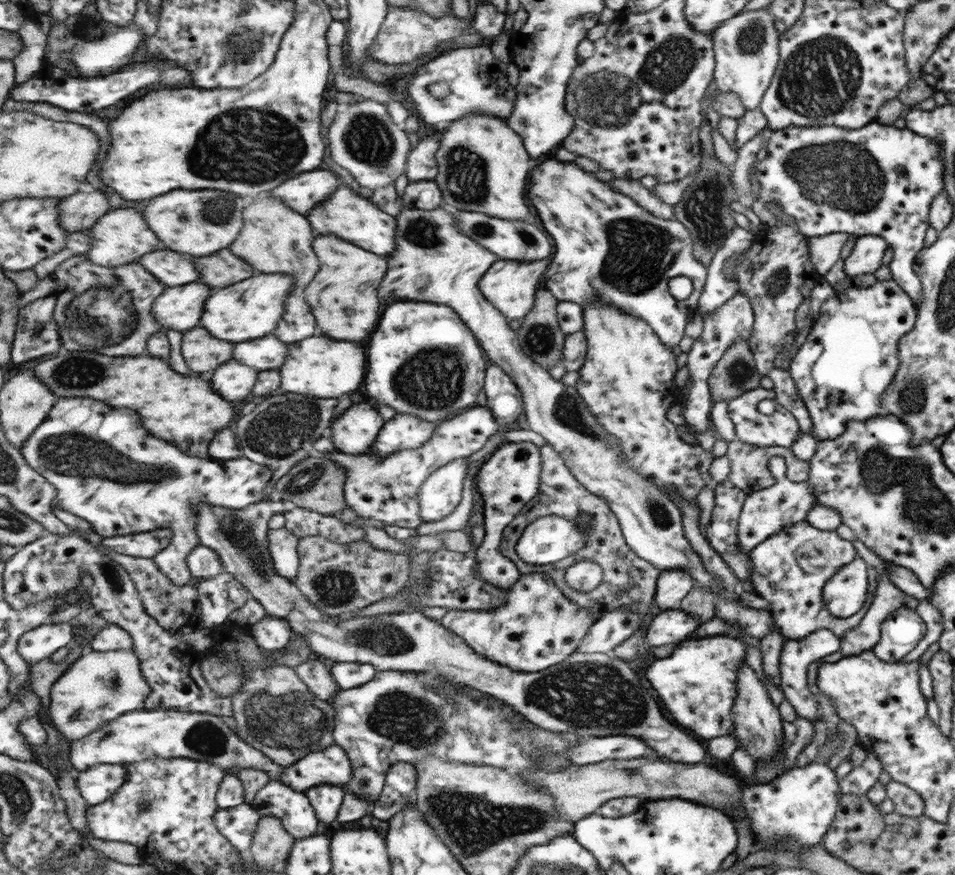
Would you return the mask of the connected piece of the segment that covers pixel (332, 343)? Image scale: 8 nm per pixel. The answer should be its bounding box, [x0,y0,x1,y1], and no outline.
[281,334,369,398]

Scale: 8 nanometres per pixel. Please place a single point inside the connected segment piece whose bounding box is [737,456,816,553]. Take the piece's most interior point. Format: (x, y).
(766, 511)

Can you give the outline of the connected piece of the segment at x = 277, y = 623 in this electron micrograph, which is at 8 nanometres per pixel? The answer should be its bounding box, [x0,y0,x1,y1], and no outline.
[251,614,294,652]

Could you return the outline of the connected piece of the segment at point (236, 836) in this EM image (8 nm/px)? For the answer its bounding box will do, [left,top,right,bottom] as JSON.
[214,803,262,855]

